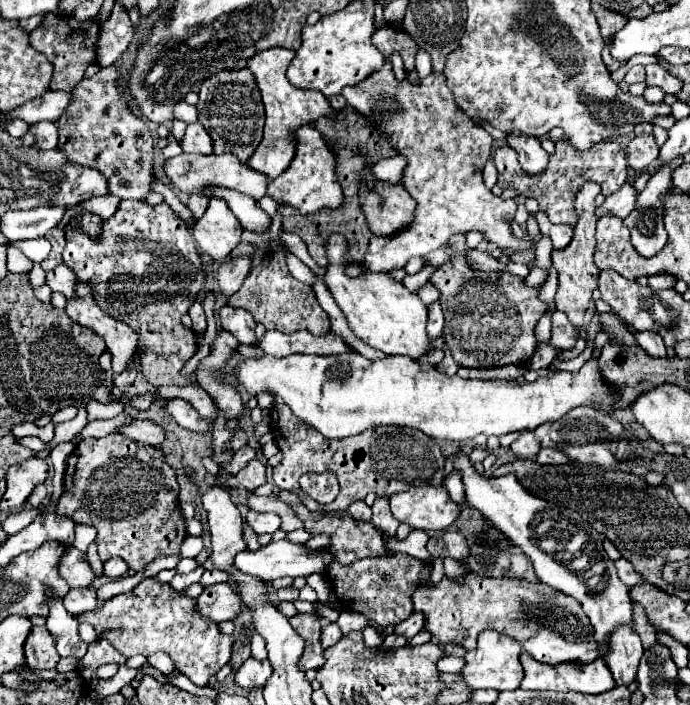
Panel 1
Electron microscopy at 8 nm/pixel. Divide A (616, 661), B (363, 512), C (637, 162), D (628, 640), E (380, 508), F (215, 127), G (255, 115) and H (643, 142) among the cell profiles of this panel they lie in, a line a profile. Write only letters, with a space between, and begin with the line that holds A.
A D
B
C H
E
F G

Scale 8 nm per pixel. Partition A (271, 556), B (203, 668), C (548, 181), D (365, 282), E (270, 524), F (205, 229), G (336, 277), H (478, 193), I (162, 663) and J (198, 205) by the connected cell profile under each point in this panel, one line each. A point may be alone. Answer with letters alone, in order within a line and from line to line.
A
B
C
D G
E
F
H
I
J

